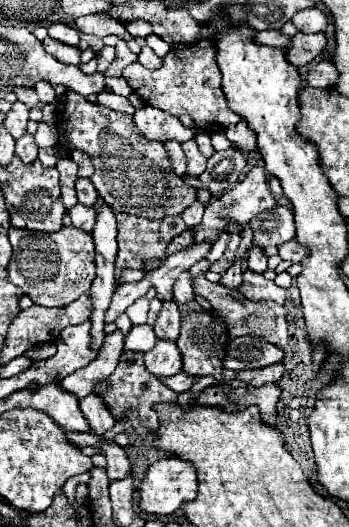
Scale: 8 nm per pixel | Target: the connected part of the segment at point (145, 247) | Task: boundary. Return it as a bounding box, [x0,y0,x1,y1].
[115,214,187,284]

